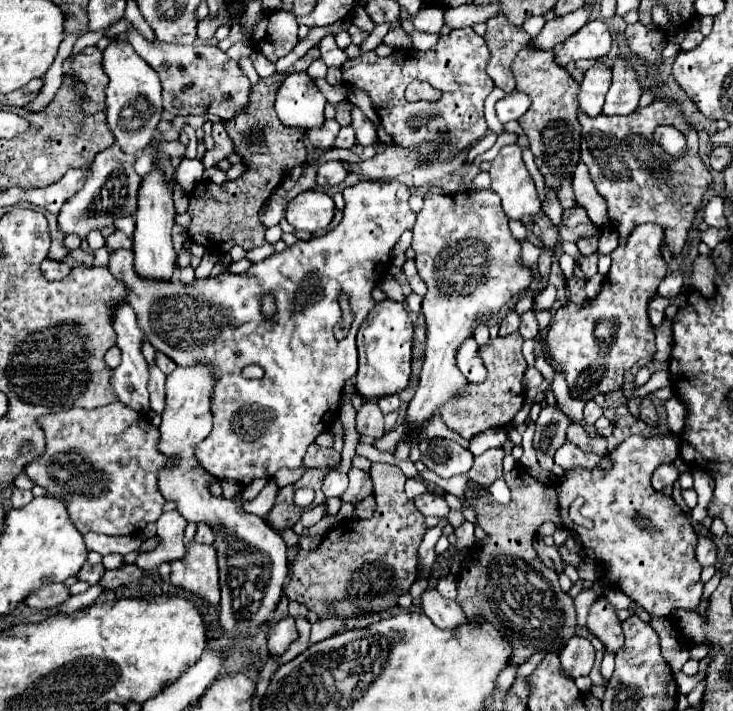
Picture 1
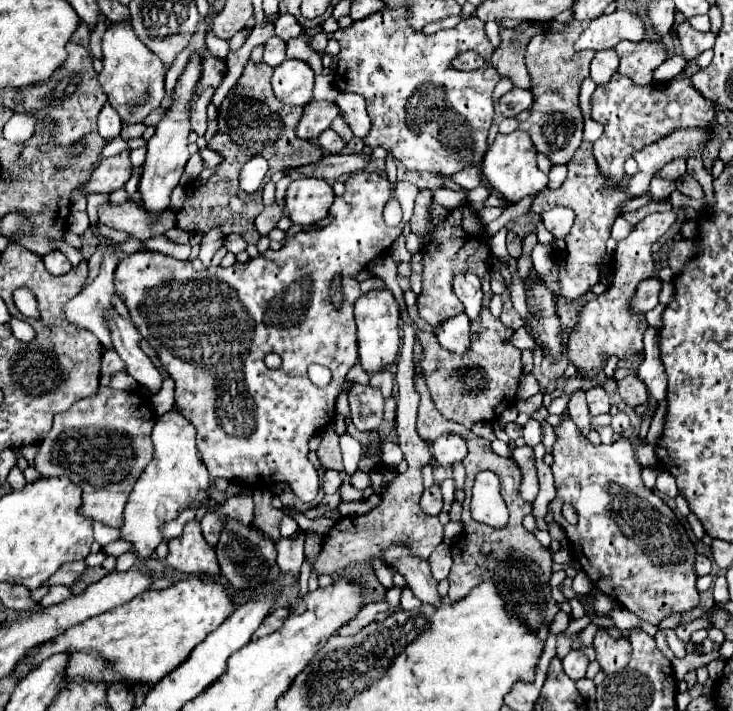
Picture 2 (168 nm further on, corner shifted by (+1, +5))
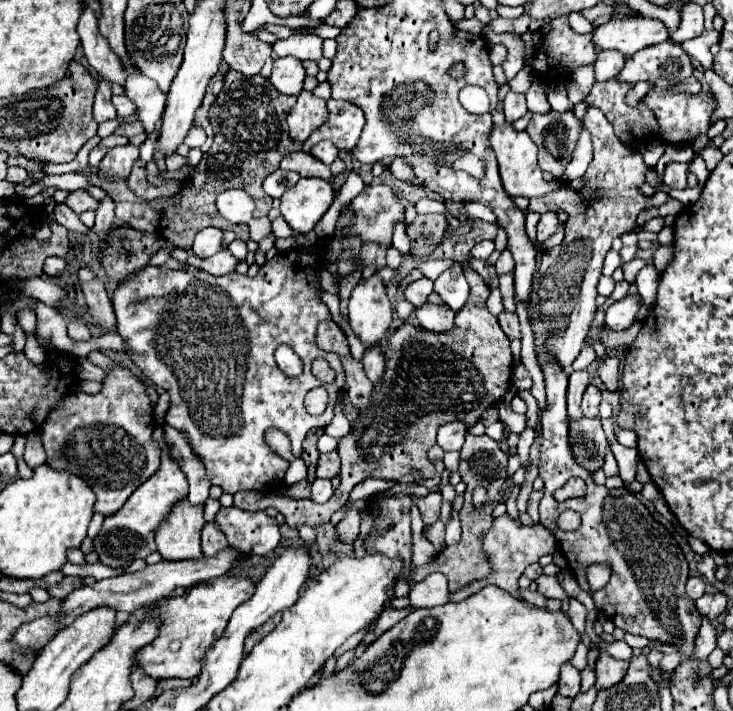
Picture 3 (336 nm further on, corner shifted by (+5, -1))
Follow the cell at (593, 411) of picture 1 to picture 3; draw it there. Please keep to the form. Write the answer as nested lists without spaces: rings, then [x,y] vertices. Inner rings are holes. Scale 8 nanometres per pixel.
[[[588,386],[582,400],[582,412],[588,418],[598,418],[598,410],[600,410],[600,390],[596,386]]]

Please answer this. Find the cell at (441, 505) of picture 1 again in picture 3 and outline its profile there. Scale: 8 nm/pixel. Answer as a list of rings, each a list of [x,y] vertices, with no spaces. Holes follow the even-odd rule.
[[[432,492],[428,496],[422,496],[418,500],[418,508],[420,508],[420,514],[422,514],[422,520],[426,526],[434,524],[440,516],[440,504],[442,504],[442,496],[440,492]]]

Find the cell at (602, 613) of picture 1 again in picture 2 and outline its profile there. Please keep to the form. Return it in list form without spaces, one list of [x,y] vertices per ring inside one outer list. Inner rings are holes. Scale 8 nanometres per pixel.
[[[598,630],[594,638],[594,650],[596,650],[596,660],[600,662],[600,668],[604,674],[614,674],[622,668],[628,666],[632,648],[626,638],[614,640],[606,634],[606,630]]]

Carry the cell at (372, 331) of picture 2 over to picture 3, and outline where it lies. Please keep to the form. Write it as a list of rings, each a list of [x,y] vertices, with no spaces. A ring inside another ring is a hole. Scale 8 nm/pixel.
[[[378,274],[360,280],[354,288],[348,302],[348,320],[364,348],[374,348],[386,338],[392,322],[392,306]]]

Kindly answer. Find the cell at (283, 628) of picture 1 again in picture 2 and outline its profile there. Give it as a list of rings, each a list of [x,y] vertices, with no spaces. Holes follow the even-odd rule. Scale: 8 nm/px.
[[[276,608],[276,610],[272,610],[272,614],[254,632],[254,638],[262,638],[266,634],[272,634],[274,630],[278,630],[284,624],[286,618],[288,618],[288,608]]]

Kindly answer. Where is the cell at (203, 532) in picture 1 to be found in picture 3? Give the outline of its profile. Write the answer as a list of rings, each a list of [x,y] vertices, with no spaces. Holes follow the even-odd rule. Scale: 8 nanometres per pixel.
[[[206,522],[206,526],[202,528],[202,552],[204,552],[204,556],[216,556],[226,546],[228,546],[228,542],[226,542],[222,530],[216,528],[214,522]]]

